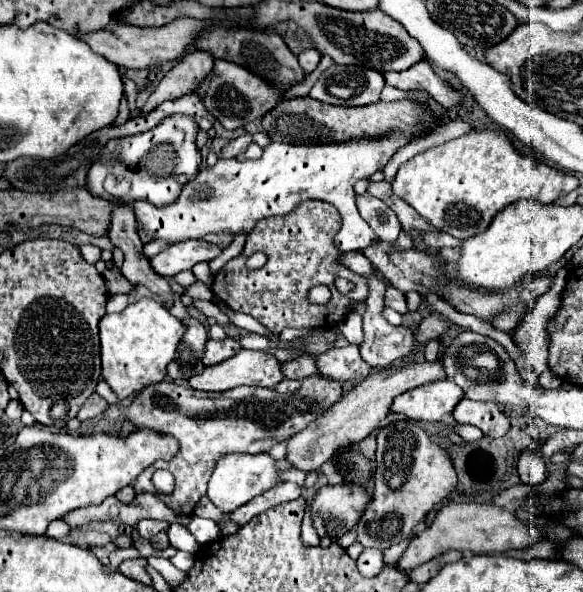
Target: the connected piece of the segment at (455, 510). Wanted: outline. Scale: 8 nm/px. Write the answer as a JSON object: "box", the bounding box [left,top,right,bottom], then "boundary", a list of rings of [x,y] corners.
{"box":[397,504,545,572],"boundary":[[[447,504],[437,512],[433,524],[411,540],[397,568],[409,572],[449,550],[471,554],[503,554],[507,550],[527,550],[535,540],[541,538],[545,538],[543,530],[533,530],[515,512],[509,512],[495,504]]]}

